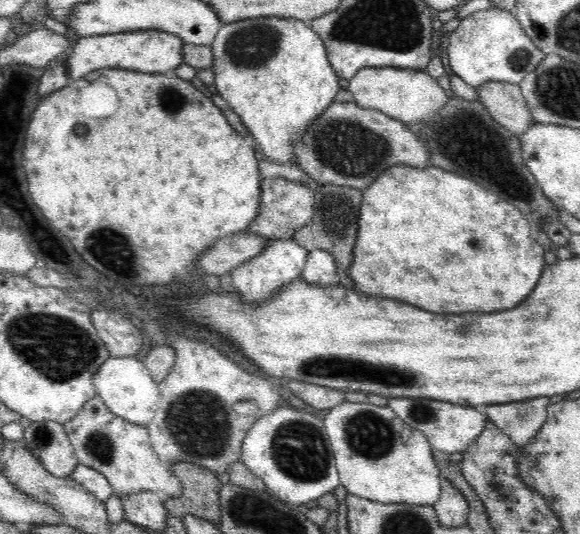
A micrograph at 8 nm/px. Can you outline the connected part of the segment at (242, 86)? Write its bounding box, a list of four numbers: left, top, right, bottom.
[211,17,340,165]

